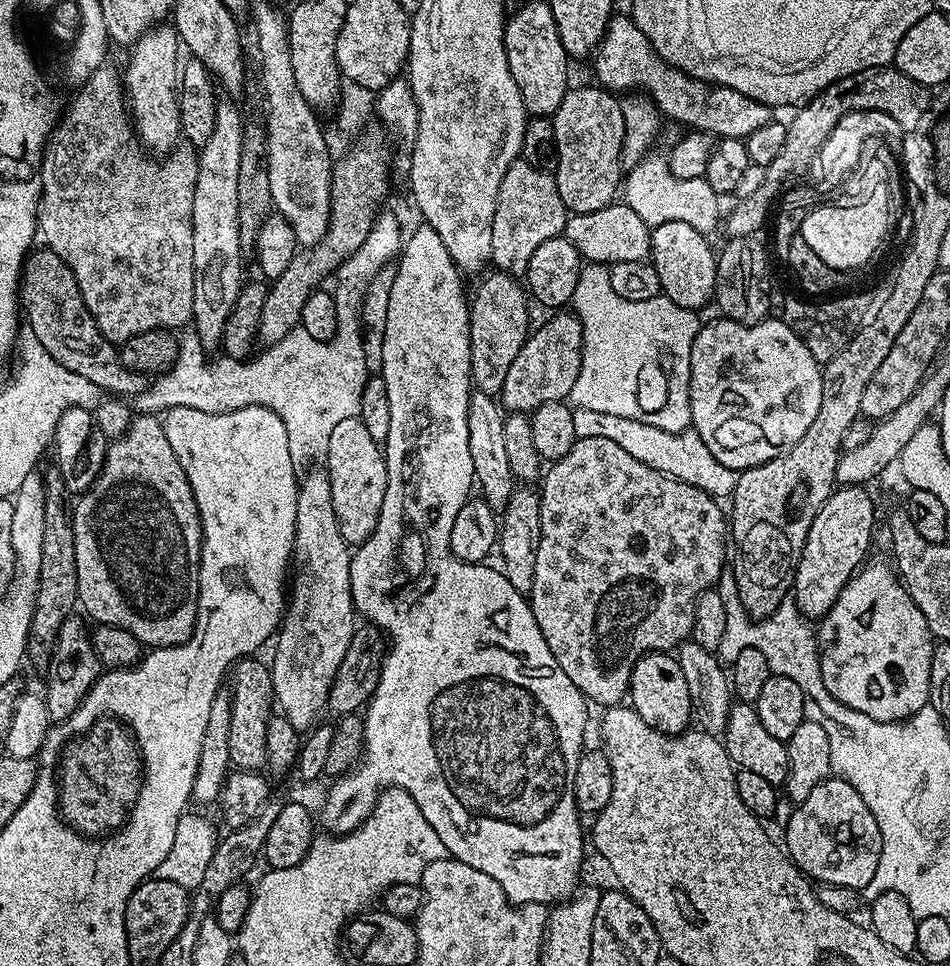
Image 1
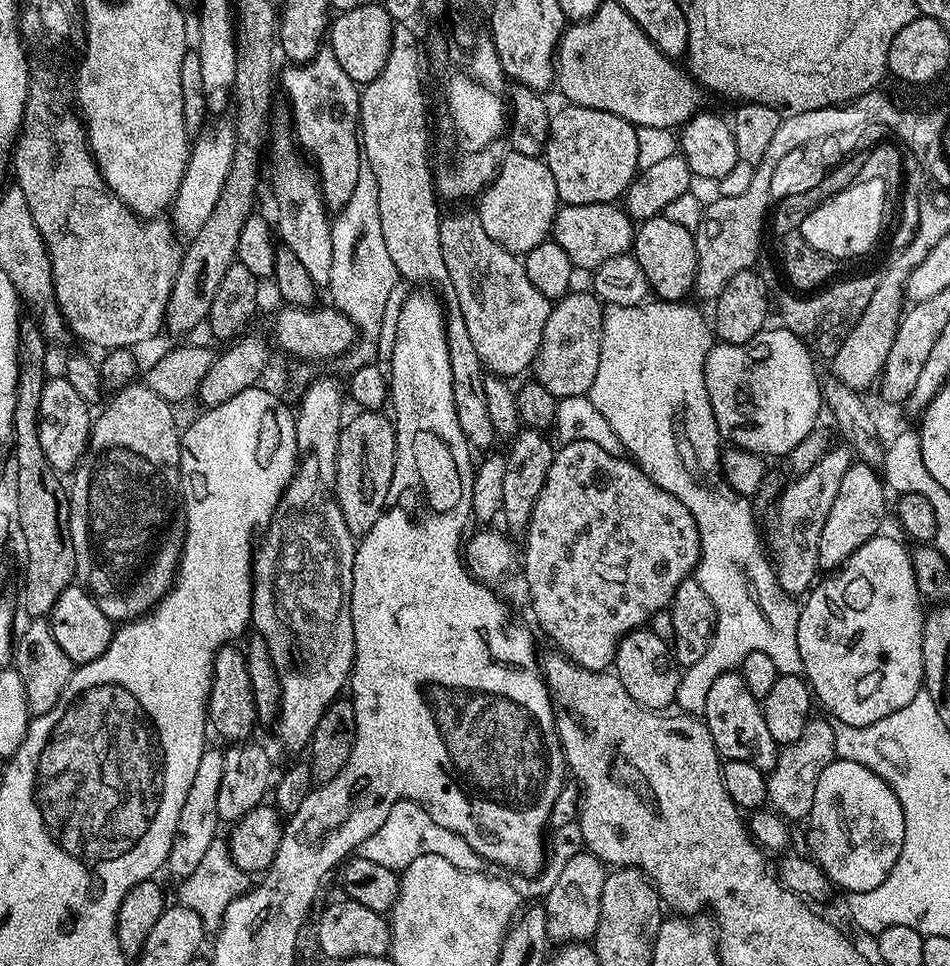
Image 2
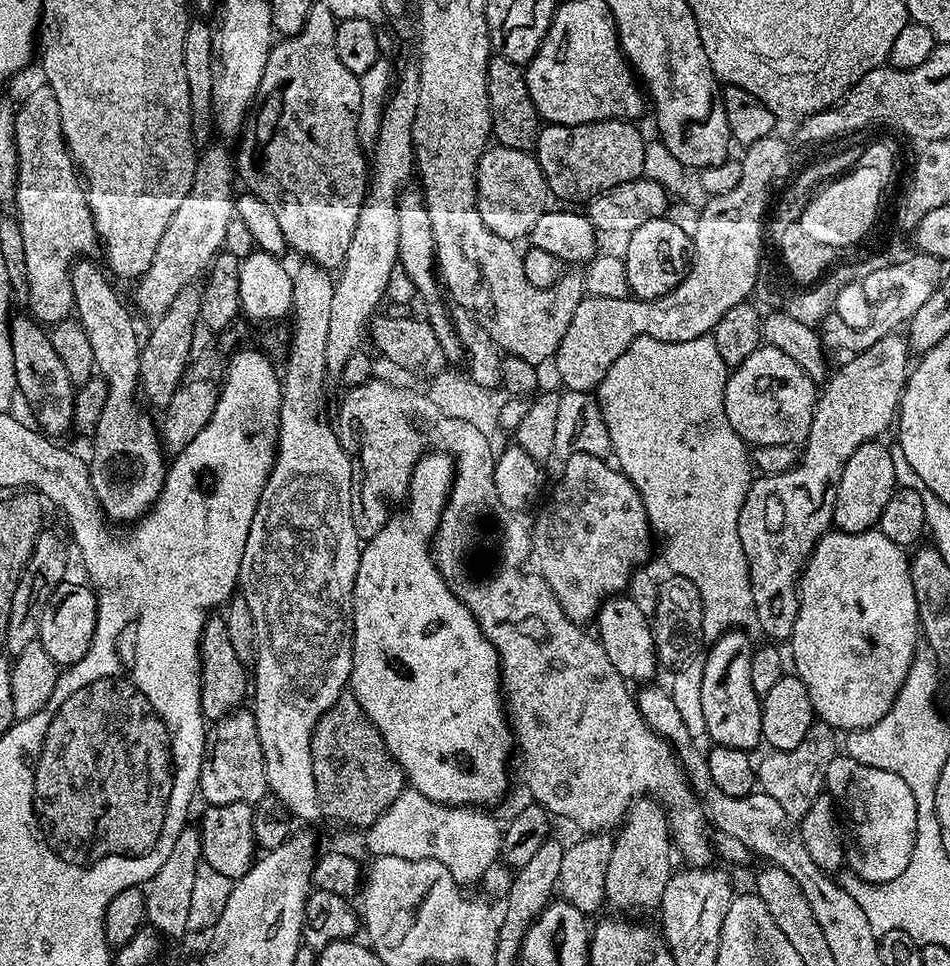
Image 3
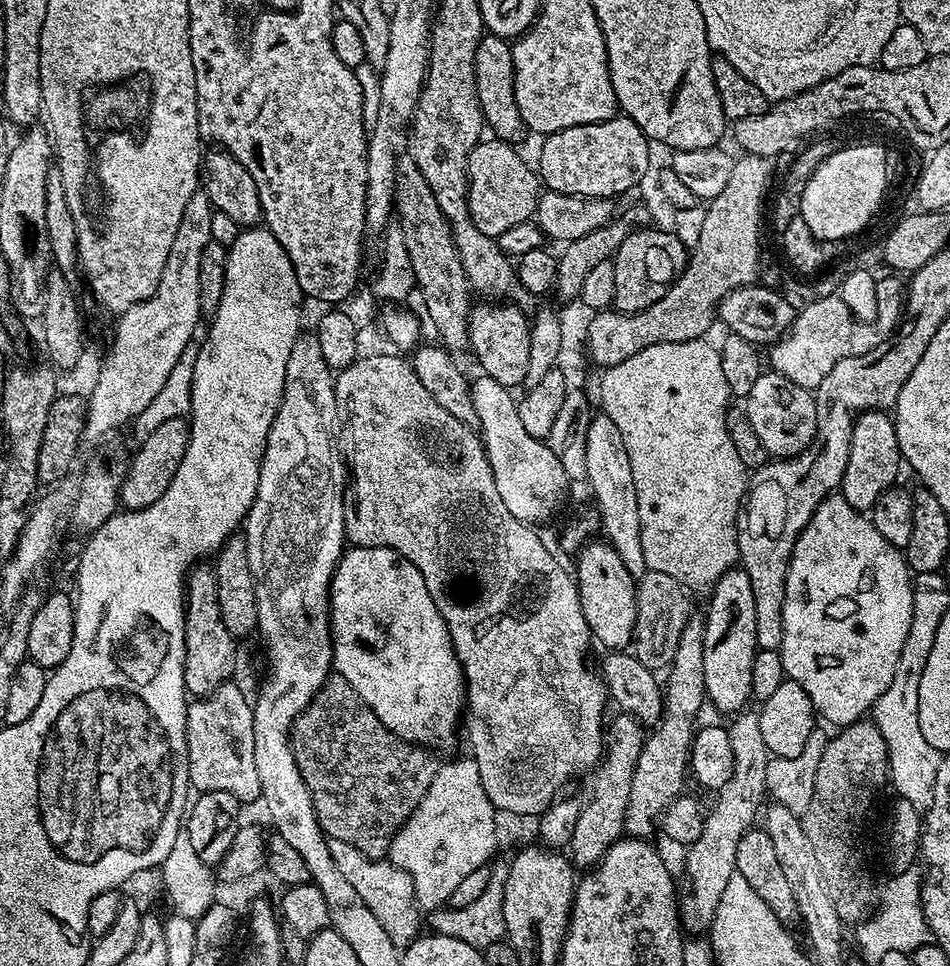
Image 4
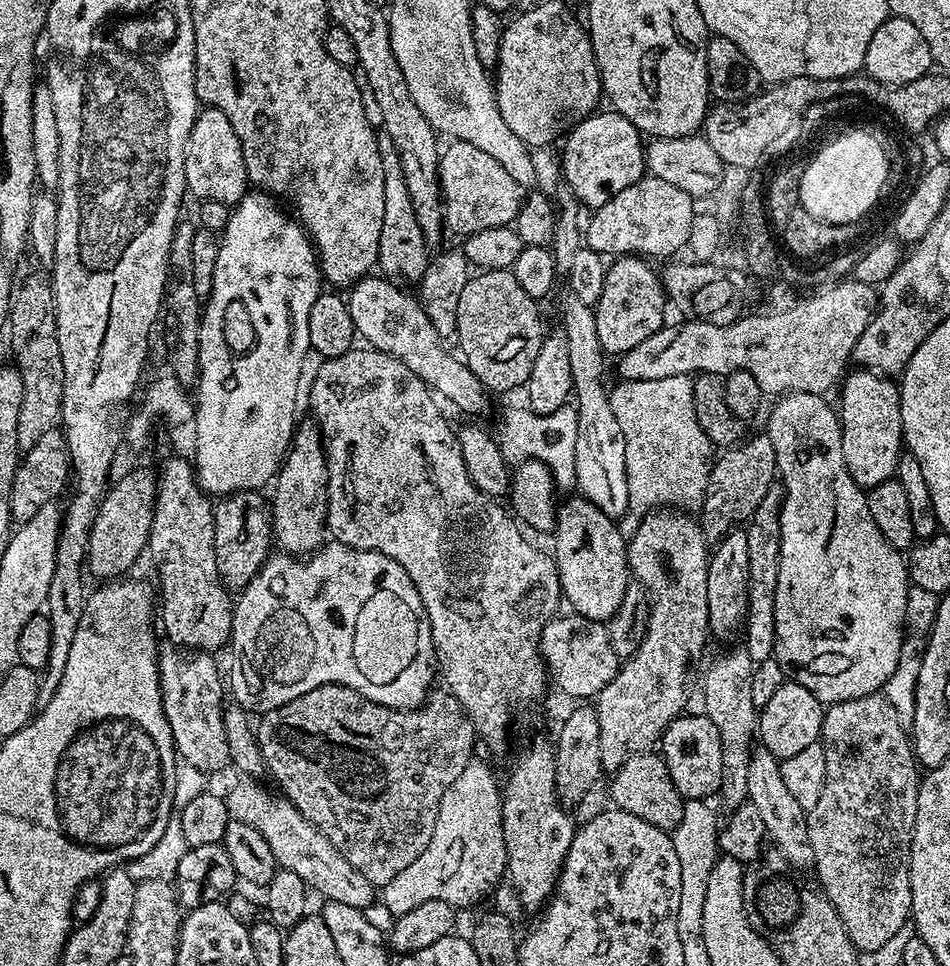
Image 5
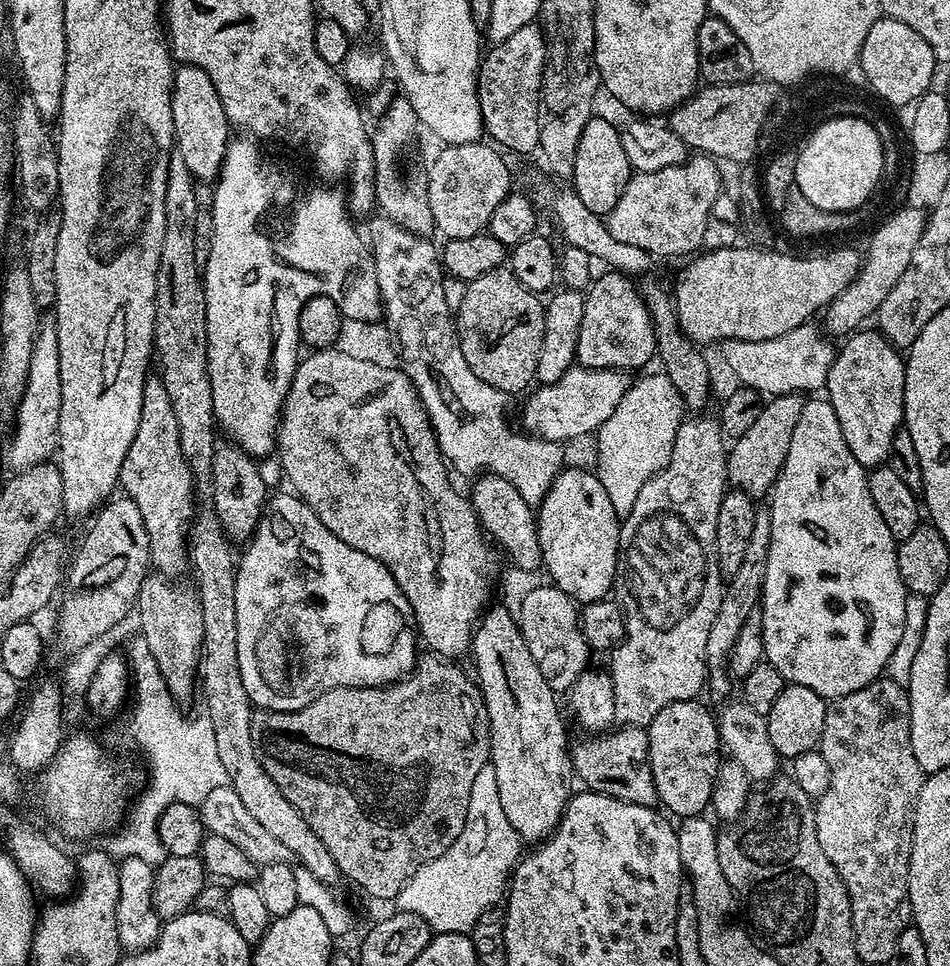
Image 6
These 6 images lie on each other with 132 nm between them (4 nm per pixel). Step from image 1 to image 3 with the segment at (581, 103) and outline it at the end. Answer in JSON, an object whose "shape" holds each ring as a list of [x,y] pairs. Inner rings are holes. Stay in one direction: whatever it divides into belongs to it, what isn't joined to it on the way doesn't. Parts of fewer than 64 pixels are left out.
{"shape":[[[599,120],[593,124],[550,124],[545,123],[540,129],[538,134],[538,142],[534,149],[534,155],[536,161],[540,163],[540,169],[544,175],[544,180],[548,184],[548,191],[553,197],[556,196],[560,200],[581,200],[581,202],[587,202],[592,199],[593,196],[602,194],[602,190],[610,190],[610,186],[618,186],[622,182],[630,182],[637,179],[643,170],[643,154],[646,145],[645,138],[640,137],[640,132],[636,129],[637,125],[632,122],[625,122],[623,120]]]}

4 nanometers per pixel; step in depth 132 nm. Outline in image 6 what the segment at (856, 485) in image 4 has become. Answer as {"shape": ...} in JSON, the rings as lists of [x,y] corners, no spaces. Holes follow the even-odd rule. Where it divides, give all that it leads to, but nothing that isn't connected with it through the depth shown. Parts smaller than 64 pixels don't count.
{"shape":[[[857,330],[839,345],[834,362],[830,366],[826,399],[838,414],[838,426],[842,426],[842,438],[850,446],[850,454],[866,470],[881,467],[887,461],[894,434],[904,422],[904,391],[906,374],[905,357],[879,330]]]}

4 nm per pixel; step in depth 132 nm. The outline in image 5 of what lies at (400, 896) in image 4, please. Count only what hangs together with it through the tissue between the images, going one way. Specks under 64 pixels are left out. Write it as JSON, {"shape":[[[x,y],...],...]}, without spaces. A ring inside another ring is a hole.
{"shape":[[[240,778],[240,781],[226,792],[228,814],[233,820],[246,822],[246,826],[254,826],[266,842],[270,842],[270,850],[274,850],[276,863],[283,871],[298,874],[313,893],[329,892],[331,899],[338,904],[349,904],[361,910],[371,909],[372,899],[377,899],[377,889],[366,878],[366,874],[358,874],[346,858],[342,858],[339,850],[312,823],[295,808],[283,795],[266,789],[252,778]]]}

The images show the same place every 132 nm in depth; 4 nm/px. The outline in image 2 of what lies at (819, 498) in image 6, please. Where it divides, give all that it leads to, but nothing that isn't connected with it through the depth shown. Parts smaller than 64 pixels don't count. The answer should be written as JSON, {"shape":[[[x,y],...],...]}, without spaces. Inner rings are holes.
{"shape":[[[765,327],[745,344],[713,343],[704,367],[721,437],[765,458],[794,450],[817,427],[820,408],[822,412],[821,377],[816,376],[813,353],[787,328],[772,327]],[[877,534],[874,538],[870,538],[858,550],[854,550],[854,554],[848,561],[840,565],[835,574],[828,574],[824,581],[821,579],[807,593],[806,599],[799,605],[800,617],[798,618],[798,654],[802,654],[803,677],[808,682],[809,688],[812,689],[813,697],[825,708],[827,715],[832,720],[841,720],[846,722],[846,726],[870,726],[874,722],[878,722],[882,718],[886,718],[890,714],[894,714],[894,710],[902,710],[902,706],[906,706],[906,702],[910,702],[910,698],[914,698],[914,694],[918,694],[922,690],[924,683],[924,659],[922,658],[922,634],[924,633],[924,618],[926,615],[925,605],[922,603],[922,597],[918,590],[918,582],[914,578],[914,566],[912,565],[912,552],[904,549],[898,541],[892,536],[884,536],[885,534]]]}

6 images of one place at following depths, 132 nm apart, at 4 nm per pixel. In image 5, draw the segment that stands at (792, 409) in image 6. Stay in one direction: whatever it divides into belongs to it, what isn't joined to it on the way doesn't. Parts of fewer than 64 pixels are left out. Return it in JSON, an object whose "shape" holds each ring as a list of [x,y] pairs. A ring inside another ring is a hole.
{"shape":[[[766,434],[747,437],[720,455],[709,469],[703,502],[698,512],[699,526],[710,546],[715,546],[726,534],[743,525],[752,516],[778,476],[777,454]]]}

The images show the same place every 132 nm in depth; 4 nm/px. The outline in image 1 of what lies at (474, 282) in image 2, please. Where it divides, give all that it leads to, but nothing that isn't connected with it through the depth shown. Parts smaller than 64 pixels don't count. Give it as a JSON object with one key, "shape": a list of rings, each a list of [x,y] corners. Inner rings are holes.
{"shape":[[[492,270],[481,275],[477,280],[480,281],[477,282],[476,289],[471,289],[470,292],[468,310],[472,382],[477,391],[499,397],[502,382],[506,382],[506,374],[510,371],[514,358],[518,358],[518,350],[522,350],[524,341],[528,339],[530,331],[528,304],[530,305],[530,300],[521,281],[515,276]]]}

